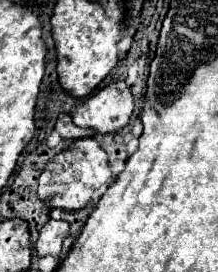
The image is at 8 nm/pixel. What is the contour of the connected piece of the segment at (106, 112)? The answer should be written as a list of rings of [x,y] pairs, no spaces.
[[[113,81],[79,105],[73,113],[73,121],[79,127],[91,127],[97,133],[115,133],[129,123],[133,107],[133,93],[127,83]]]

